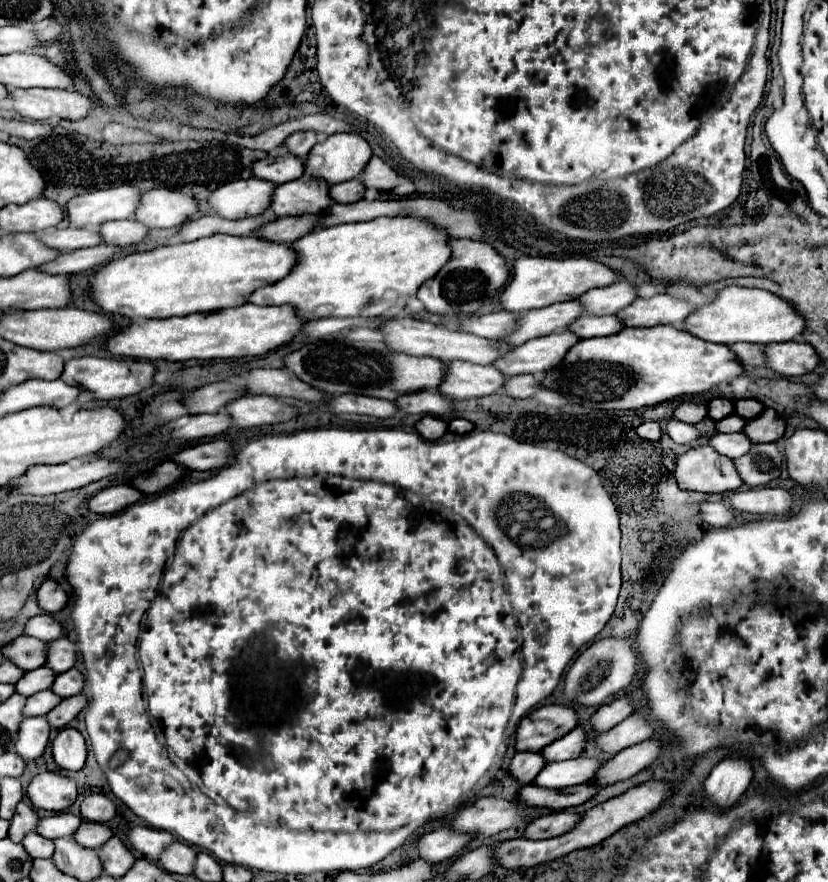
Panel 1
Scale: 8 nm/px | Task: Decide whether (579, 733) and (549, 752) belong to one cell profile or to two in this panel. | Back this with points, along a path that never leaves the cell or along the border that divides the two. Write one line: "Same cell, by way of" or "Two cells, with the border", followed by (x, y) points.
Same cell, by way of (564, 744)

